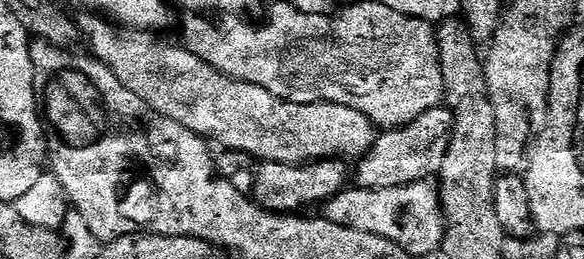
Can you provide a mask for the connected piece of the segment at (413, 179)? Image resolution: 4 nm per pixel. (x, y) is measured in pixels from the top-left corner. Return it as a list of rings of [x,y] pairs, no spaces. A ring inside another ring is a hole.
[[[439,105],[420,113],[412,122],[402,127],[383,130],[361,159],[357,160],[357,186],[375,191],[396,189],[400,185],[420,183],[437,176],[448,149],[450,130],[454,124],[452,113],[445,105]]]

